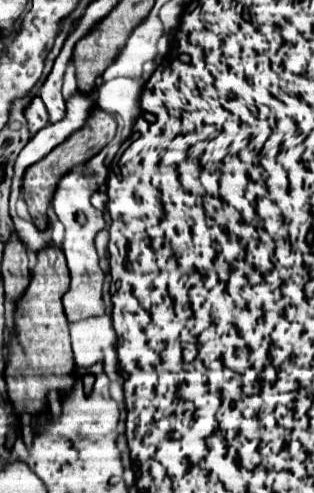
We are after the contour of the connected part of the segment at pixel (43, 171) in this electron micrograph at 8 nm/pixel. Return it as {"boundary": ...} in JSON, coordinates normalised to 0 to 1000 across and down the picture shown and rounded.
{"boundary":[[[306,213],[287,225],[287,233],[280,233],[280,241],[274,241],[274,249],[268,249],[261,262],[236,266],[204,290],[191,290],[185,298],[172,298],[146,318],[134,318],[121,331],[108,331],[108,335],[96,335],[83,343],[83,351],[76,351],[76,404],[89,412],[89,424],[96,424],[96,436],[102,436],[108,452],[127,465],[140,465],[146,452],[153,452],[146,428],[153,428],[159,404],[172,396],[172,383],[178,383],[178,371],[191,367],[191,359],[204,351],[217,351],[236,335],[268,331],[293,314],[306,314],[331,294],[344,294],[357,286],[363,270],[369,270],[369,241],[363,241],[363,233],[350,233],[344,225],[331,225],[331,221],[318,221]]]}

